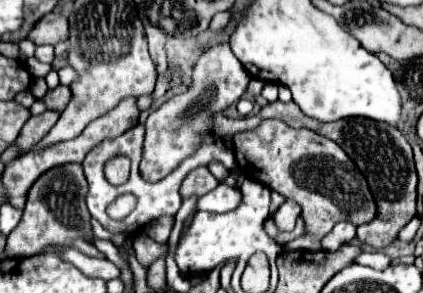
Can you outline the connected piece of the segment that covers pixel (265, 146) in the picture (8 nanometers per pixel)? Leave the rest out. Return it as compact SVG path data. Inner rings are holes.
M266 119L260 125L262 127L256 127L254 131L244 131L234 137L236 163L246 177L300 205L308 235L290 241L284 249L320 251L320 239L330 233L338 221L352 221L354 225L372 221L376 209L368 183L338 143L310 129L294 129L280 119Z

